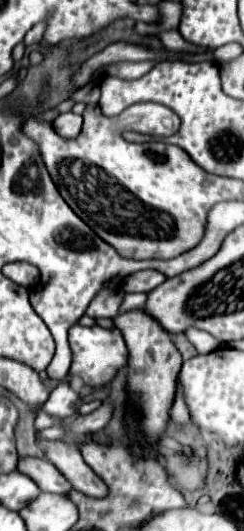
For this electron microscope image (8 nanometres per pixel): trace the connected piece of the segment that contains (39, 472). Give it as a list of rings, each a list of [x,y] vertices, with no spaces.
[[[20,457],[16,469],[20,473],[28,475],[42,491],[66,495],[72,489],[72,485],[64,479],[64,475],[46,459],[40,459],[40,457]]]

